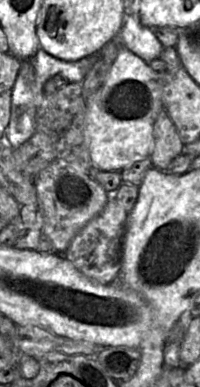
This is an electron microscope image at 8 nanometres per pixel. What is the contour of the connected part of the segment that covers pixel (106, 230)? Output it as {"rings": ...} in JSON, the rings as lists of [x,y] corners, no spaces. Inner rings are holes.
{"rings":[[[110,194],[104,209],[79,231],[65,251],[64,256],[92,280],[100,284],[109,285],[121,270],[127,216],[128,212]]]}

